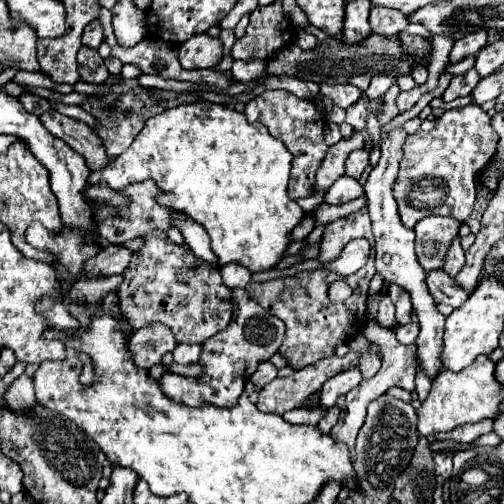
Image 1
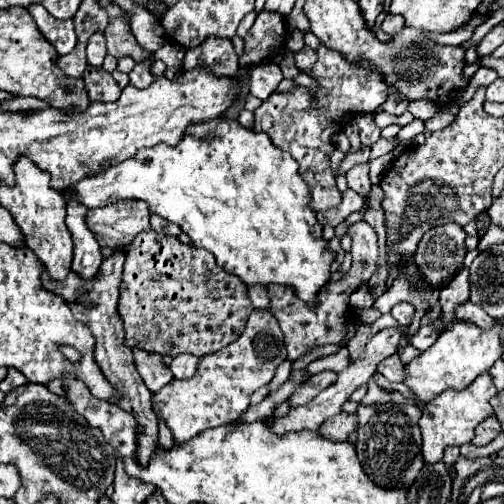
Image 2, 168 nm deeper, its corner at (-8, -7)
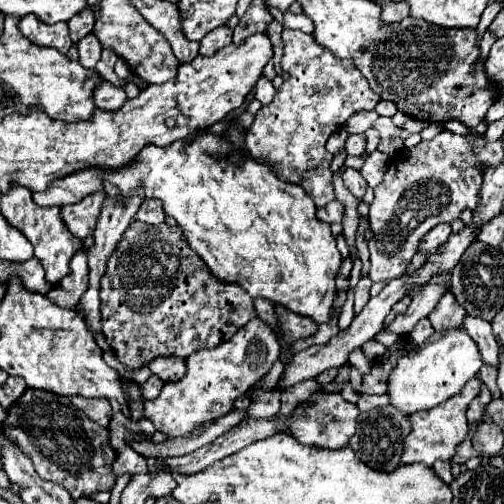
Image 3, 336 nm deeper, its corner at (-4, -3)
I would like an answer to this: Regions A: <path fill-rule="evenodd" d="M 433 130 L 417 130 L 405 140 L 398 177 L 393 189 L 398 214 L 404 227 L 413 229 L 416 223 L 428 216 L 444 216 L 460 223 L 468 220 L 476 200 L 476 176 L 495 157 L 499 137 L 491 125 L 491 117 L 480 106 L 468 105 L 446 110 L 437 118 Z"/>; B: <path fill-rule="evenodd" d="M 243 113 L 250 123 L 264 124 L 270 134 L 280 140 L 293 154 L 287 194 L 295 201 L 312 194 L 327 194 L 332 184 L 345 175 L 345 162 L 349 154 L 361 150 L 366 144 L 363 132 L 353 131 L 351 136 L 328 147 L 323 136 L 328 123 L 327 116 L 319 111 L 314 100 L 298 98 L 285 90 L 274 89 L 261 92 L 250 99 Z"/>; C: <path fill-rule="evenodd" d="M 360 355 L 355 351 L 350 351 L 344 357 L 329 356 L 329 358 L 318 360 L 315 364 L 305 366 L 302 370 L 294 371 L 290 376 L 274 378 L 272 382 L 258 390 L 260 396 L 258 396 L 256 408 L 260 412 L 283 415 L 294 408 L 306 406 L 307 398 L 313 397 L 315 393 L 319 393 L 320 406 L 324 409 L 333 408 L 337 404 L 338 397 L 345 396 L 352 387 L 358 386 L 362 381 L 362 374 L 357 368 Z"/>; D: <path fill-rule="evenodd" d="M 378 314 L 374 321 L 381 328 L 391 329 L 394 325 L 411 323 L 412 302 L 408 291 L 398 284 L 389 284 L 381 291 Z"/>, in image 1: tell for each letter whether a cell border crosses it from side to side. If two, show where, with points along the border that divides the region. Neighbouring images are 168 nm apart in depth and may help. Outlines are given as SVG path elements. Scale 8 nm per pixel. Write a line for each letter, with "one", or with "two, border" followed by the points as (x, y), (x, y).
A: one
B: two, border (328, 147), (314, 174), (313, 193)
C: two, border (356, 368), (345, 369), (331, 377), (318, 390), (319, 392)
D: two, border (385, 289), (394, 305), (394, 317), (397, 324)

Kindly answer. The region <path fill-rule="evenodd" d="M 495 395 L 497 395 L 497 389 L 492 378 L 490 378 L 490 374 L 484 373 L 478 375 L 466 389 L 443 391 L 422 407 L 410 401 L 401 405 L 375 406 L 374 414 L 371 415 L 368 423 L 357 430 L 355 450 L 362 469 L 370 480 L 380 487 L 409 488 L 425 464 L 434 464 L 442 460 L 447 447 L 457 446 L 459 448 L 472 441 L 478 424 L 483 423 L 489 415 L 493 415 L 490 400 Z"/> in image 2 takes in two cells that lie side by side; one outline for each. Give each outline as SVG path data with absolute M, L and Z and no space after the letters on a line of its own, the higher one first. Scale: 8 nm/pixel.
M484 373L478 375L466 389L462 389L462 391L448 389L422 406L422 415L418 421L418 427L420 427L422 436L421 456L423 463L434 464L441 461L447 447L457 446L459 448L470 443L478 424L483 423L489 415L493 415L490 400L495 395L497 395L497 389L492 378L490 378L490 374Z
M406 401L401 405L375 406L368 423L357 430L355 450L362 469L373 483L385 488L409 488L425 463L421 456L422 436L418 421L421 406Z

